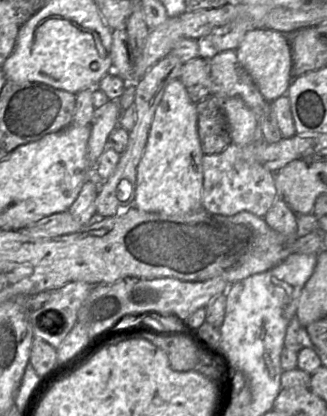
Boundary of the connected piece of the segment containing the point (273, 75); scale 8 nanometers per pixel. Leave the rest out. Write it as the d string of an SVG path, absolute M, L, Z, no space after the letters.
M254 29L245 34L235 50L239 64L250 75L263 98L272 102L286 95L292 81L292 56L289 37L269 29Z

